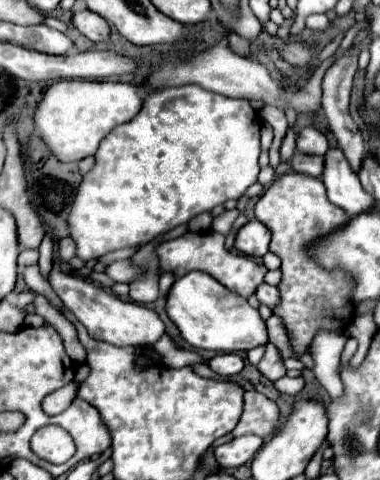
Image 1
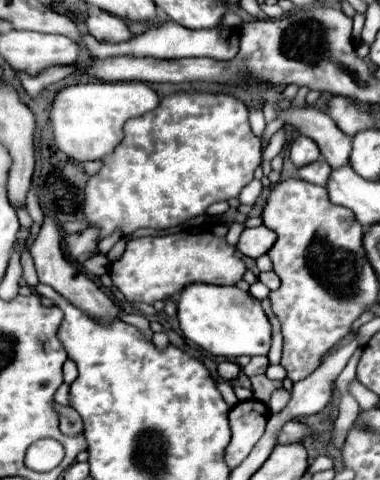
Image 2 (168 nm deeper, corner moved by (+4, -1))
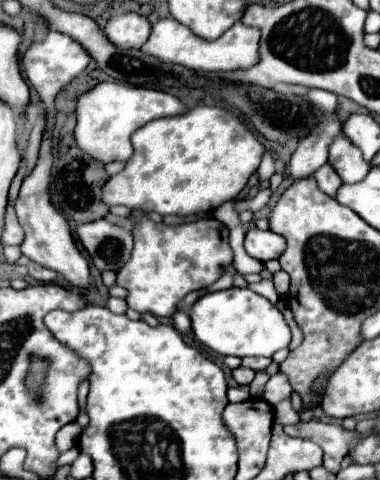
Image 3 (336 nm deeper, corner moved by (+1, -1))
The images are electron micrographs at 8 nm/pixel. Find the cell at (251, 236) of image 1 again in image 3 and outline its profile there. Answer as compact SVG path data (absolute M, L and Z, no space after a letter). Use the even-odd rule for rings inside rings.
M250 228L246 232L244 248L252 258L256 258L260 262L268 262L272 258L278 258L284 252L286 240L280 238L280 234L274 234L272 230Z

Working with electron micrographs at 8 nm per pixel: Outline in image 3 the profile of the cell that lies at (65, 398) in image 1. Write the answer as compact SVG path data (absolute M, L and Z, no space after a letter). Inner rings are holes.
M70 422L64 428L60 428L60 432L56 434L56 446L58 446L58 450L66 452L68 448L72 448L78 442L80 432L82 432L82 428L78 426L78 422Z

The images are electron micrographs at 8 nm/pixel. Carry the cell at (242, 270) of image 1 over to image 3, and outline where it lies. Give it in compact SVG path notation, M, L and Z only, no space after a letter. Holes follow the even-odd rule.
M144 218L134 228L132 258L118 272L118 286L128 290L128 308L154 316L172 316L188 292L214 284L228 264L232 264L232 250L228 246L228 228L222 222L210 218L166 226Z

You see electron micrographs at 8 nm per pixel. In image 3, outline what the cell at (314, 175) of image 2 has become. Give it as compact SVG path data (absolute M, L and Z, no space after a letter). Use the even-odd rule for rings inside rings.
M324 164L322 168L318 168L312 176L316 178L316 182L318 182L320 190L322 190L322 192L326 192L326 194L330 194L330 196L334 196L334 194L336 194L336 190L340 188L340 184L342 184L340 176L336 174L336 170L334 170L330 164Z

